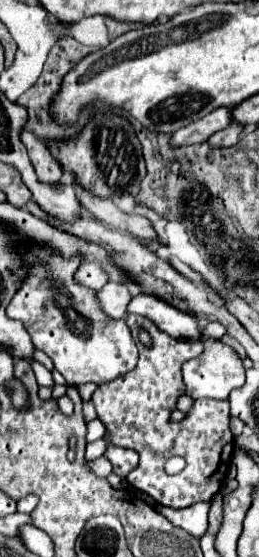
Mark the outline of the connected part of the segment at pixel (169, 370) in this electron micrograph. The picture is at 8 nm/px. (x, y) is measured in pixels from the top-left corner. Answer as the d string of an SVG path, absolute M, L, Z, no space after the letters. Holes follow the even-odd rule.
M136 313L126 315L126 325L130 327L132 337L138 337L138 327L144 327L154 339L154 347L146 349L138 343L138 365L112 381L98 385L92 395L98 419L106 425L112 445L134 449L140 455L142 466L138 468L138 474L131 474L132 485L136 489L172 509L184 509L200 501L210 501L220 491L228 471L226 463L222 461L222 451L234 451L234 435L228 427L228 401L196 399L186 413L186 419L180 423L170 421L170 413L176 409L176 399L184 395L180 367L186 359L198 357L202 353L202 343L174 339L160 331L148 317ZM172 455L186 459L186 467L178 475L164 473L164 463Z

